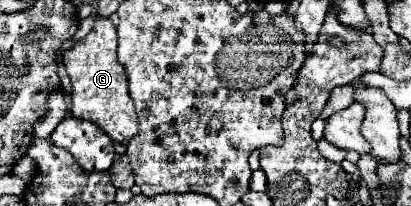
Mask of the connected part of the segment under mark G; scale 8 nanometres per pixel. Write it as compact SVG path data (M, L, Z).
M96 17L92 31L62 53L66 71L72 81L72 117L96 123L112 141L122 143L138 133L138 117L128 95L124 67L116 59L116 27L110 19Z

